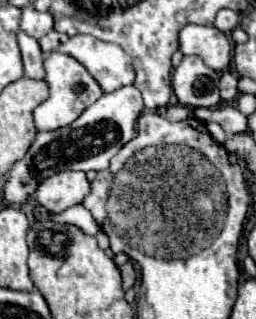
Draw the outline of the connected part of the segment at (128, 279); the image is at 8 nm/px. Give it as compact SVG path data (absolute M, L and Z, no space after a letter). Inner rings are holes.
M128 261L128 263L124 263L124 265L120 265L120 273L122 273L122 287L124 289L130 289L132 285L134 285L134 281L136 281L136 271L134 271L134 265Z

